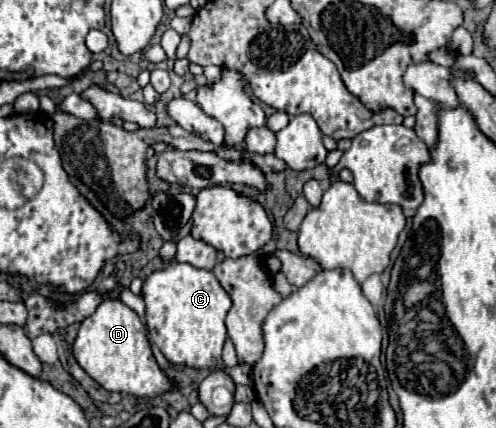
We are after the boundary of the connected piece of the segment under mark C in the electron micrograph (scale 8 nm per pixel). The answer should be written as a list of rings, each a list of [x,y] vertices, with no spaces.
[[[172,262],[162,270],[154,270],[142,282],[142,298],[146,304],[146,328],[150,332],[150,340],[172,364],[186,364],[188,368],[222,366],[220,356],[226,340],[224,318],[232,300],[212,272]]]

